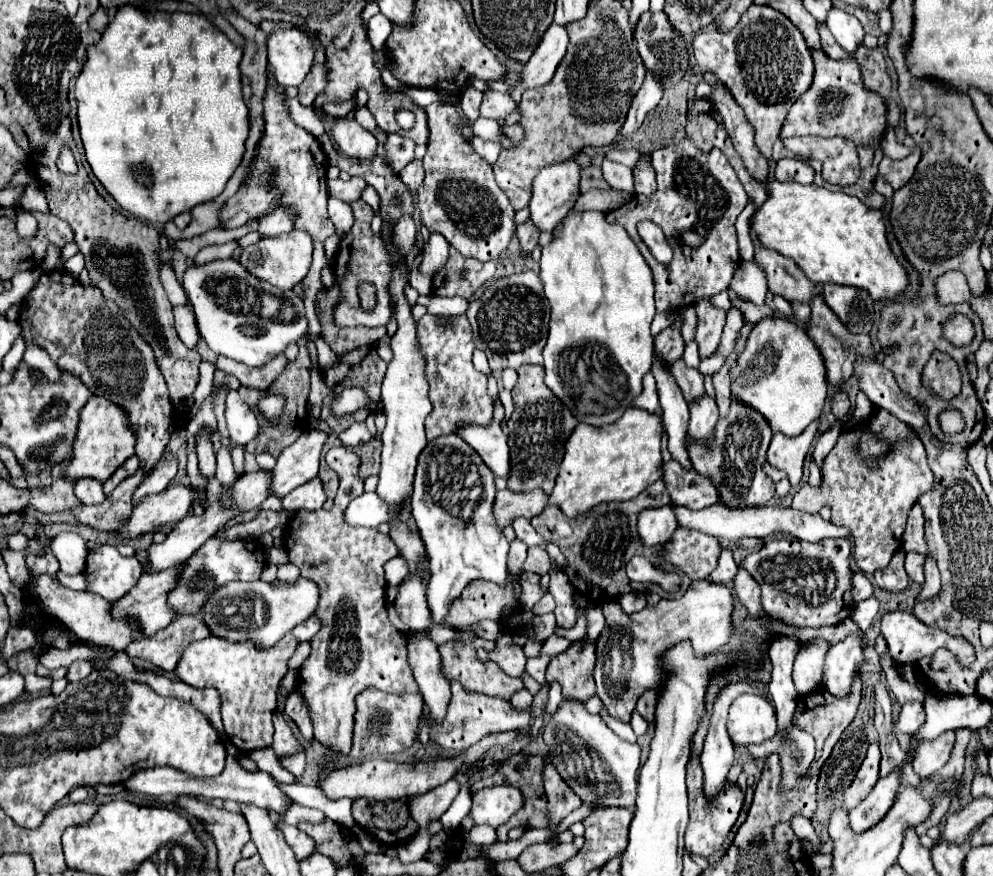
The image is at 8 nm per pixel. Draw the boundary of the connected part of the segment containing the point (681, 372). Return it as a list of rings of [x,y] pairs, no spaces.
[[[678,360],[678,364],[672,366],[672,376],[676,378],[688,404],[694,404],[704,396],[704,376],[696,368],[688,368],[682,360]]]

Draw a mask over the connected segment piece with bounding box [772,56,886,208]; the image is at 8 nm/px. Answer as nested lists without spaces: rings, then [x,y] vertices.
[[[814,56],[816,72],[814,72],[814,82],[810,90],[792,104],[780,140],[774,144],[774,160],[786,158],[788,150],[784,148],[782,140],[788,136],[820,136],[820,138],[834,138],[834,136],[844,136],[852,140],[858,148],[858,158],[860,158],[860,178],[854,186],[840,188],[842,192],[860,198],[864,204],[870,208],[882,208],[884,206],[884,196],[880,196],[874,190],[874,178],[878,174],[878,164],[882,160],[882,150],[880,150],[880,138],[884,136],[886,130],[886,104],[876,92],[868,92],[862,86],[862,76],[860,68],[856,68],[856,62],[848,60],[820,60],[820,56]]]

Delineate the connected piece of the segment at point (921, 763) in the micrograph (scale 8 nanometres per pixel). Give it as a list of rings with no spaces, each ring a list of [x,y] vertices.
[[[948,730],[936,740],[922,740],[912,750],[912,768],[914,772],[924,778],[934,772],[938,772],[950,758],[952,746],[954,746],[954,732]]]

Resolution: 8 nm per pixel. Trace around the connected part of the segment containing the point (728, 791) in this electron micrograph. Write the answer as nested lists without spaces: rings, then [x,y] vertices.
[[[690,754],[688,760],[688,774],[686,774],[686,784],[688,784],[688,796],[690,796],[690,822],[686,830],[686,850],[694,854],[714,854],[724,838],[728,836],[730,828],[734,826],[742,802],[744,802],[744,792],[740,790],[738,784],[730,784],[728,780],[716,794],[716,798],[708,798],[704,794],[704,776],[702,776],[702,766],[700,766],[700,756]]]

